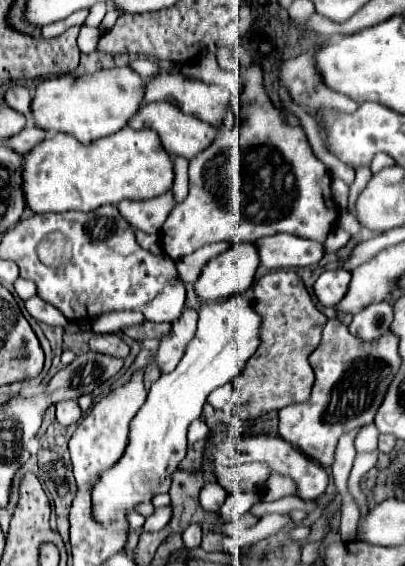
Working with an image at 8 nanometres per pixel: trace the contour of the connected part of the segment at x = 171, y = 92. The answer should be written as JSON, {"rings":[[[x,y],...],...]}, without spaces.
{"rings":[[[162,72],[152,82],[148,82],[144,98],[146,98],[146,102],[156,102],[156,100],[174,102],[174,104],[178,104],[178,108],[182,112],[198,116],[200,120],[206,120],[208,124],[214,124],[218,128],[224,128],[228,110],[230,110],[230,102],[232,102],[230,94],[224,92],[218,84],[206,84],[202,80],[192,80],[192,78],[184,78],[182,74],[168,74],[168,72]]]}

